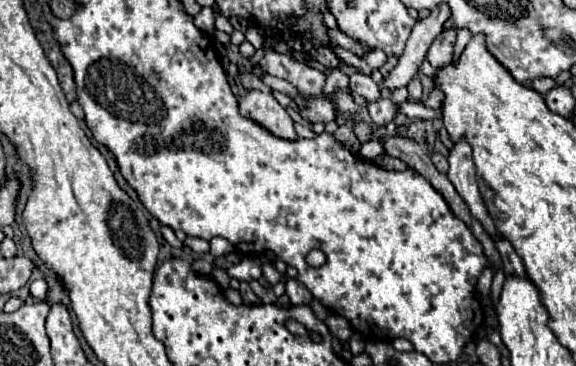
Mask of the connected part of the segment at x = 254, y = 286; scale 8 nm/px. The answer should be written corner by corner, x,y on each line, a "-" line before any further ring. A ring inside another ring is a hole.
257,280
250,282
250,287
252,291
260,297
263,304
272,304
277,302
277,297
274,295
272,289
267,289
262,286

